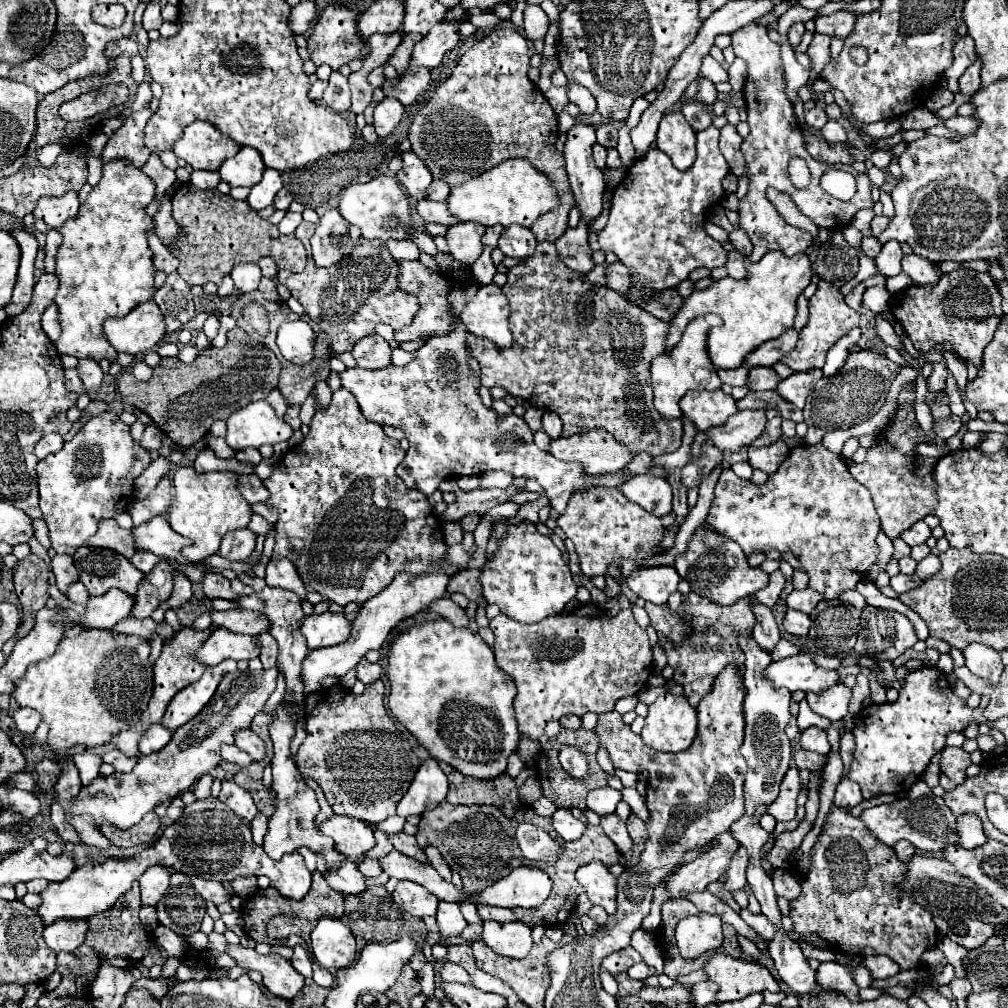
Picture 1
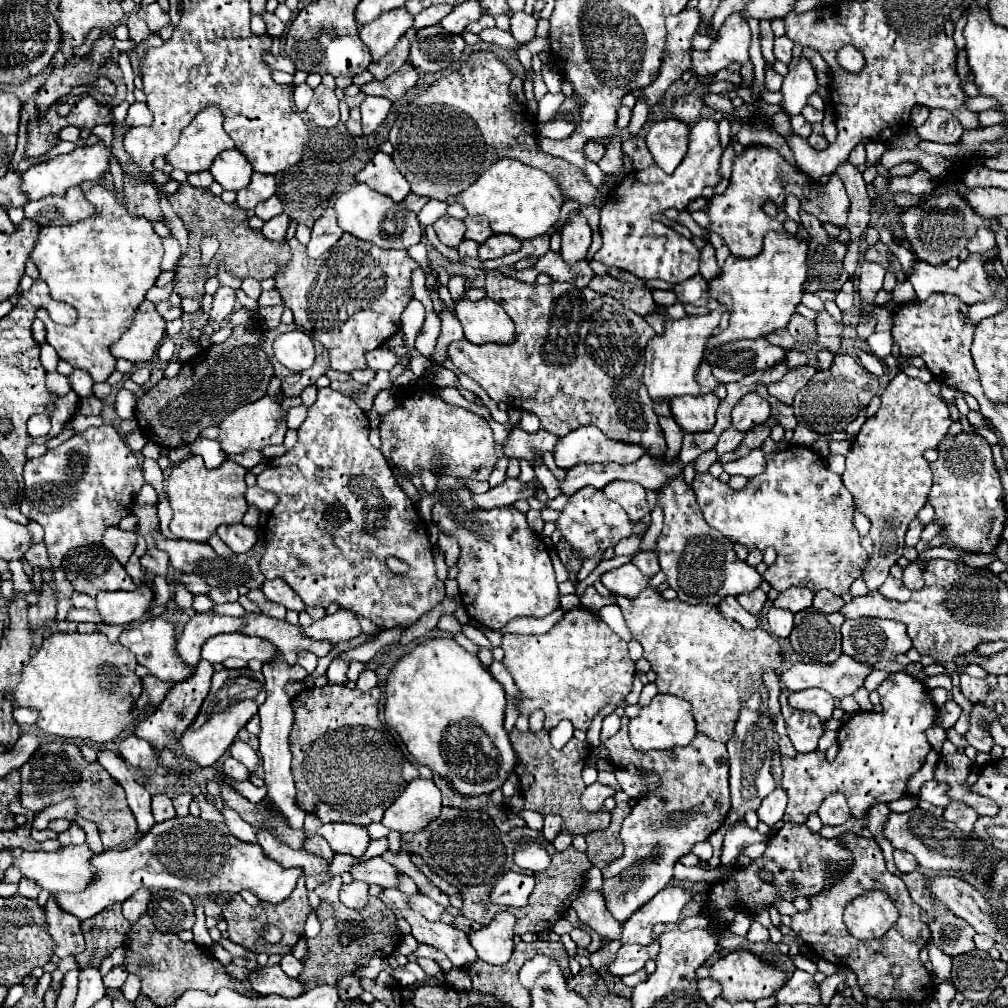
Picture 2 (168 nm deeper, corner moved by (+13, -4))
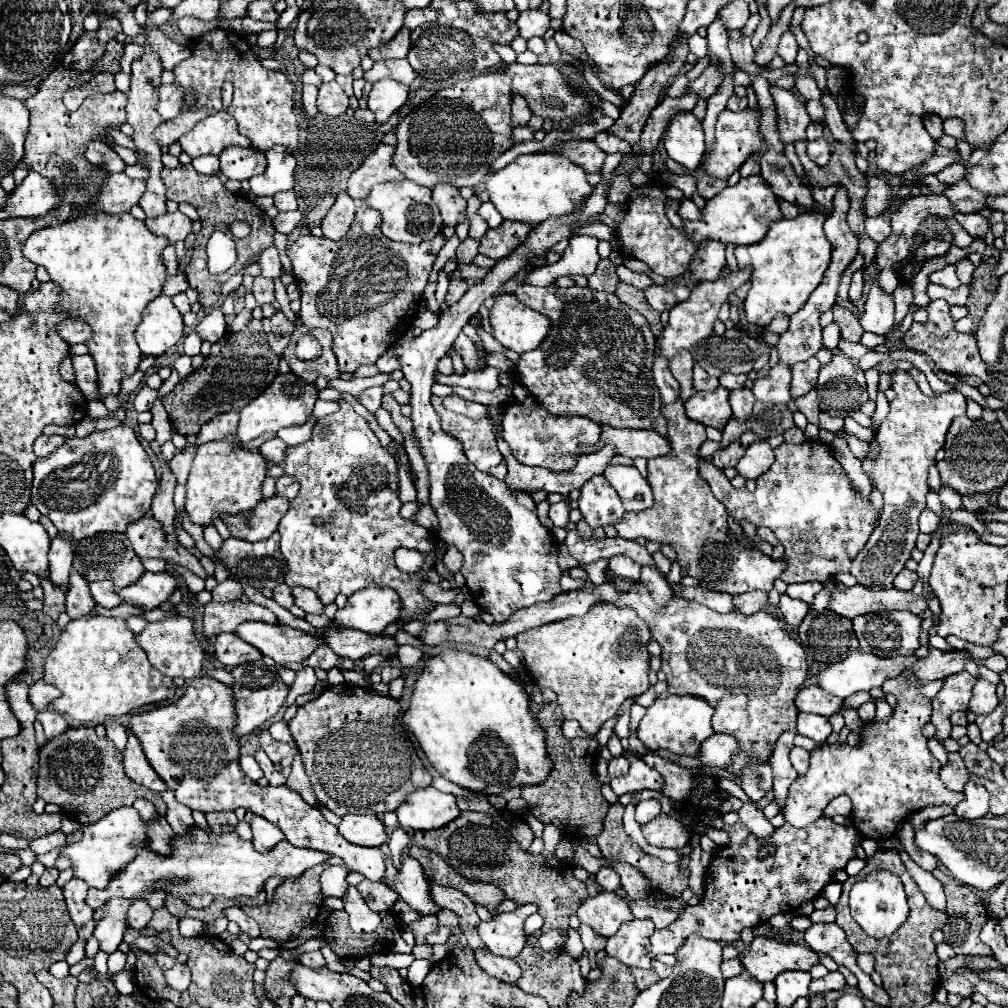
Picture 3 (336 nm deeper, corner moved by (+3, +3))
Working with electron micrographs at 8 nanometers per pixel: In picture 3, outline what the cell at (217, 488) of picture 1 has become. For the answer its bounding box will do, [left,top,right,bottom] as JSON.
[186,440,266,526]

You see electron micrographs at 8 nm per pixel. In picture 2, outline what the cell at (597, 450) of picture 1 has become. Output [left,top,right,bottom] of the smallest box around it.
[554,427,646,469]

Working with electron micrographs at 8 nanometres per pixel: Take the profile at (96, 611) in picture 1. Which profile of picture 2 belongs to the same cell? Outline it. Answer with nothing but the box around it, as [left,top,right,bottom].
[96,587,154,625]

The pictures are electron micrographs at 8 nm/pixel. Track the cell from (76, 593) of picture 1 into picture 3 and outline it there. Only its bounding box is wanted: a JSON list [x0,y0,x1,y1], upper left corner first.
[90,580,122,608]

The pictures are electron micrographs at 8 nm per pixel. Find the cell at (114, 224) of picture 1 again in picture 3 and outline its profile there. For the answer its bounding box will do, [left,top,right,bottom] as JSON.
[22,212,168,398]

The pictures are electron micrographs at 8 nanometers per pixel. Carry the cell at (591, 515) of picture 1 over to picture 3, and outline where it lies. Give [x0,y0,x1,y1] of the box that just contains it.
[578,474,626,528]

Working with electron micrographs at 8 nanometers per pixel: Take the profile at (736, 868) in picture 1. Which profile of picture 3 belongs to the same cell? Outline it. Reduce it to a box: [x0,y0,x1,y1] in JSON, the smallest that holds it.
[738,804,774,840]

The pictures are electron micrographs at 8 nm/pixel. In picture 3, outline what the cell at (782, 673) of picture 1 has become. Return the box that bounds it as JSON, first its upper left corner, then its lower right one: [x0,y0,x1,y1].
[818,650,916,698]

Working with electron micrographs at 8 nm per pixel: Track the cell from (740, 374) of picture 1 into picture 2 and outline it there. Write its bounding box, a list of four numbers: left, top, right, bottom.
[696,361,718,393]

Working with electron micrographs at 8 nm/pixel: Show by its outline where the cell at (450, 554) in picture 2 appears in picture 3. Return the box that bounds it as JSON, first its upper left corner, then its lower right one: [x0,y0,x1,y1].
[444,546,462,574]

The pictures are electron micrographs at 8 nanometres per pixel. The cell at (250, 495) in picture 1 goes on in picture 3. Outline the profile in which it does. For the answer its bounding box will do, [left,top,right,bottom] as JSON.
[276,476,300,500]

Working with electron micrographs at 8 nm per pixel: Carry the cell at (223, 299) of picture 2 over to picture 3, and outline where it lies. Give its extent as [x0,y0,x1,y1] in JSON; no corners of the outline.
[194,308,226,342]

